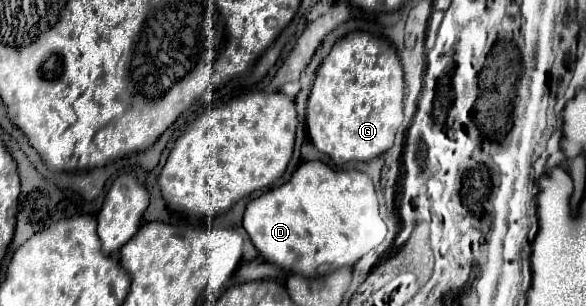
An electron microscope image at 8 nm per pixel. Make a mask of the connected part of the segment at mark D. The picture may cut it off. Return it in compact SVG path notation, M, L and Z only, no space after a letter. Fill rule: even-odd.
M304 161L280 187L266 191L248 203L242 221L252 245L266 263L278 265L302 277L320 277L338 267L352 267L362 255L378 247L386 237L386 225L378 211L372 179L356 169L334 169L324 161Z

